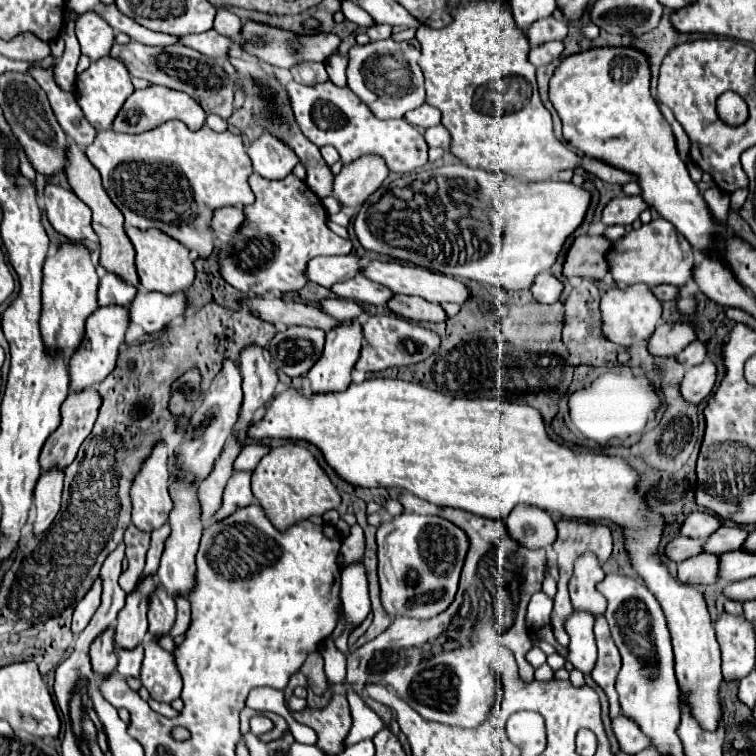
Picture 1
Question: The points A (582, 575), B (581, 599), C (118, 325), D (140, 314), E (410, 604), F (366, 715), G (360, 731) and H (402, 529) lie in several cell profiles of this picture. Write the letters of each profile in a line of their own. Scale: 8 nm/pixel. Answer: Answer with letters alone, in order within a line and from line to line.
A B
C
D
E H
F G

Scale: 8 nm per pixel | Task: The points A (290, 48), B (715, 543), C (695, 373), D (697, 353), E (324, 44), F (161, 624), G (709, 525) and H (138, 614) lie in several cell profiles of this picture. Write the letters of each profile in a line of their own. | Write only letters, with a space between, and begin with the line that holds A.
A E
B
C
D
F
G
H

